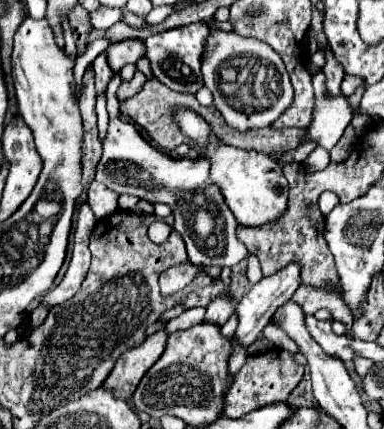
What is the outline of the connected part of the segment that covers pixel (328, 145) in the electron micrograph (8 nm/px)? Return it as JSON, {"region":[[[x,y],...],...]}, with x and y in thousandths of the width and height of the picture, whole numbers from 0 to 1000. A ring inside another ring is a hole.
{"region":[[[826,166],[815,175],[815,205],[820,217],[820,268],[815,268],[815,282],[810,291],[799,296],[799,324],[820,329],[826,338],[846,345],[852,352],[859,352],[893,301],[914,287],[914,249],[904,240],[898,226],[852,226],[846,221],[846,175],[841,166]],[[867,287],[883,291],[878,301],[878,315],[867,315]]]}

